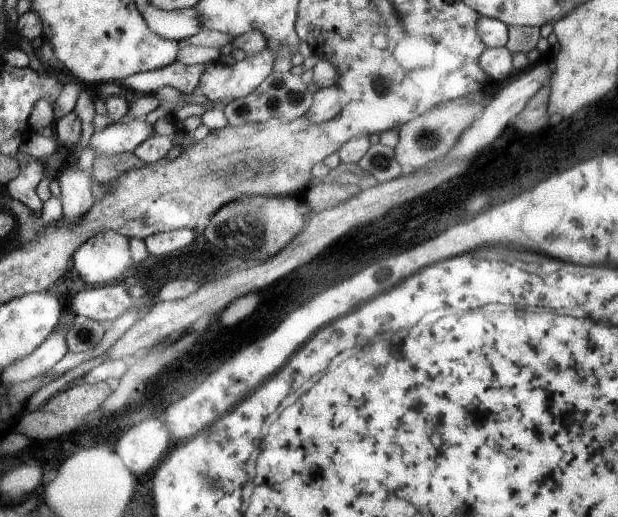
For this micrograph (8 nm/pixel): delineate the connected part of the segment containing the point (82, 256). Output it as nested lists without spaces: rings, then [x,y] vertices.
[[[111,230],[97,232],[80,244],[72,255],[72,264],[86,284],[116,282],[132,269],[128,239]]]

